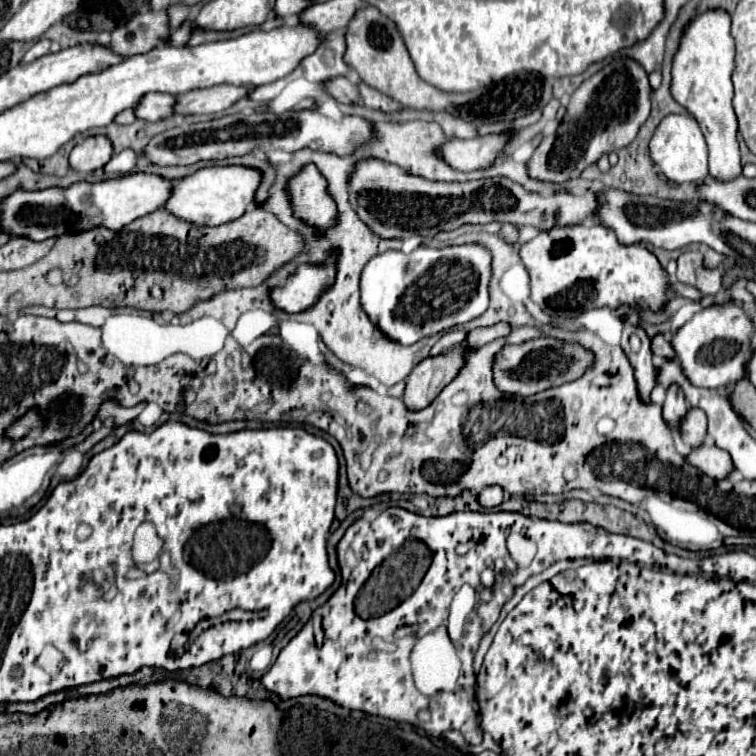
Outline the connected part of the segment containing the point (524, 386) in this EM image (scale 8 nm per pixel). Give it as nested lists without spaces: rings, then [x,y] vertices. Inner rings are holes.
[[[535,338],[529,342],[523,342],[519,346],[505,346],[497,354],[495,364],[495,386],[505,394],[519,394],[519,396],[533,396],[537,392],[557,388],[561,384],[573,382],[581,378],[589,368],[595,364],[595,354],[581,344],[557,340],[557,338]]]

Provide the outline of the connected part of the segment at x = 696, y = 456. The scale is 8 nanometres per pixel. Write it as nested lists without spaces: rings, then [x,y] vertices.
[[[701,444],[701,446],[693,448],[693,450],[685,456],[685,460],[687,460],[691,466],[699,468],[703,474],[707,474],[707,476],[711,476],[711,478],[717,478],[717,481],[727,478],[729,472],[733,470],[731,456],[729,456],[725,450],[717,448],[715,444],[711,444],[711,446],[709,446],[709,444]]]

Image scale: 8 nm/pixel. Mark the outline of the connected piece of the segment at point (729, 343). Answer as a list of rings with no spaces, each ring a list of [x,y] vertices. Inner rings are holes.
[[[725,300],[723,304],[711,304],[699,310],[673,334],[671,346],[691,384],[703,388],[727,388],[747,376],[747,364],[753,358],[751,332],[753,320],[747,316],[743,304]]]

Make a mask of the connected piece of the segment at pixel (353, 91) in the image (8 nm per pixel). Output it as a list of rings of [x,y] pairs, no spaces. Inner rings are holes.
[[[337,76],[337,78],[331,78],[331,80],[325,80],[323,86],[325,86],[325,90],[327,90],[337,102],[343,102],[343,104],[359,102],[357,84],[349,82],[349,80],[343,78],[343,76]]]

